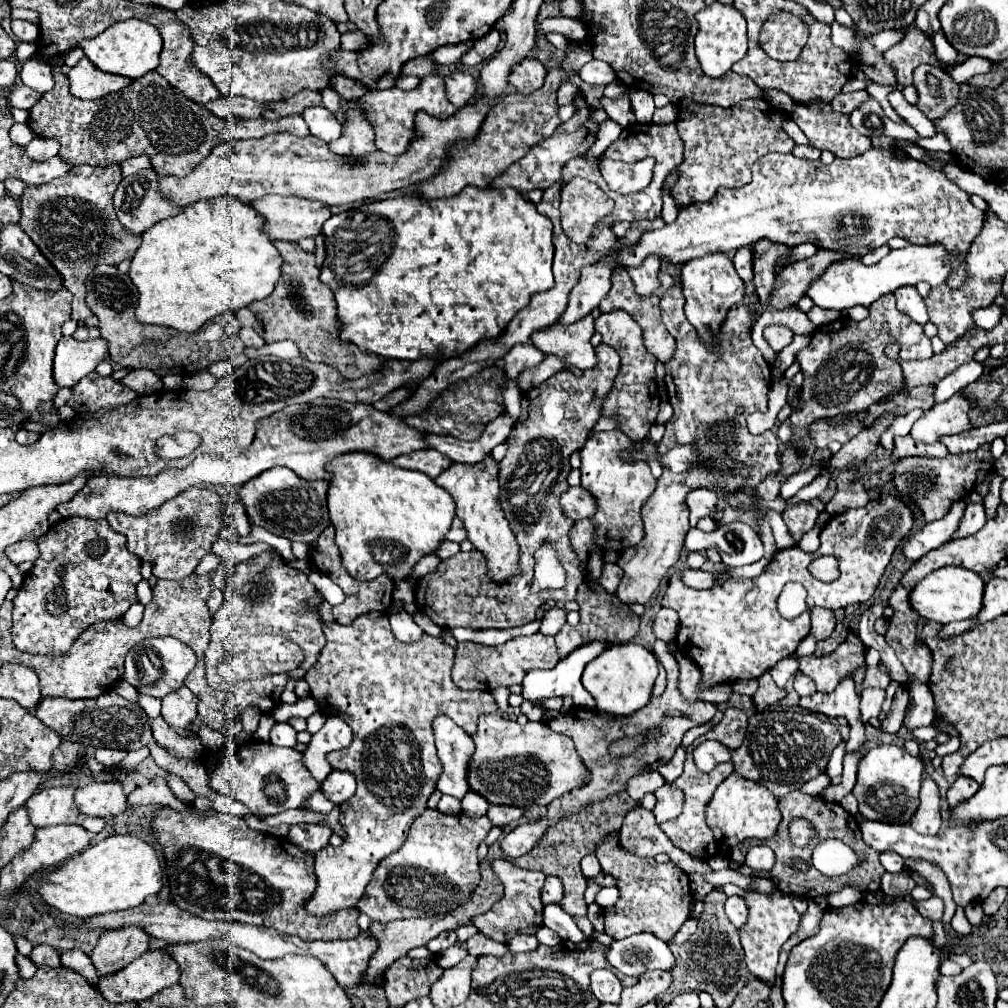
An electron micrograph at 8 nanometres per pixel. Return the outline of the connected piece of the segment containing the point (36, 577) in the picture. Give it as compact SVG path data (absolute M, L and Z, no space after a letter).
M81 517L57 521L47 535L39 539L41 557L27 573L19 595L13 599L13 643L19 651L31 655L67 655L71 643L93 623L121 617L135 601L135 587L141 577L141 559L127 551L123 535L111 529L107 519L87 521Z

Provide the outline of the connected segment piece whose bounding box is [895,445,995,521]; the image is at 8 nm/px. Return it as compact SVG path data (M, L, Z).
M979 447L973 453L963 453L963 455L949 455L945 459L923 459L923 457L907 457L895 463L895 485L897 485L897 495L903 499L909 499L917 507L923 509L925 521L935 521L947 515L951 501L963 499L971 493L975 475L979 469L993 471L993 459L987 447Z

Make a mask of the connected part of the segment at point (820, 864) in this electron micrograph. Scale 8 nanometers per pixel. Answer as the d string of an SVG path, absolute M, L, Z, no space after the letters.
M839 839L819 841L812 854L815 868L828 877L849 873L857 863L857 855Z

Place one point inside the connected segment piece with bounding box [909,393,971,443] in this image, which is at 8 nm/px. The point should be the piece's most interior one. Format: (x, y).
(948, 418)

